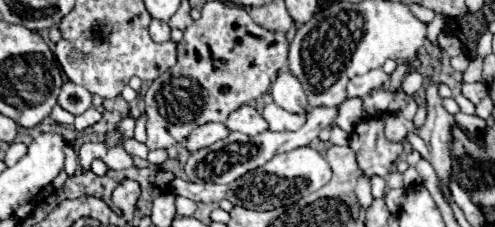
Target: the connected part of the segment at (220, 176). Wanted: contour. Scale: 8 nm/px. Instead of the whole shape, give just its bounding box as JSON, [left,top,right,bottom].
[184,108,336,184]

